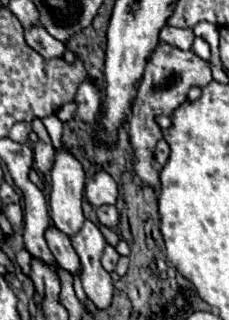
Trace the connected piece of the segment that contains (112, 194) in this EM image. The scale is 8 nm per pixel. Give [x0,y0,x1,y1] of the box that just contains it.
[86,171,118,209]

